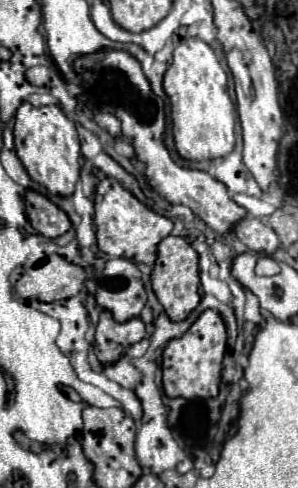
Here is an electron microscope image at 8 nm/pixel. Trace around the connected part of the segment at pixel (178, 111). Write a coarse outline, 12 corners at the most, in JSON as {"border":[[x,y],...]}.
{"border":[[174,49],[164,75],[176,151],[234,149],[234,103],[214,49]]}

